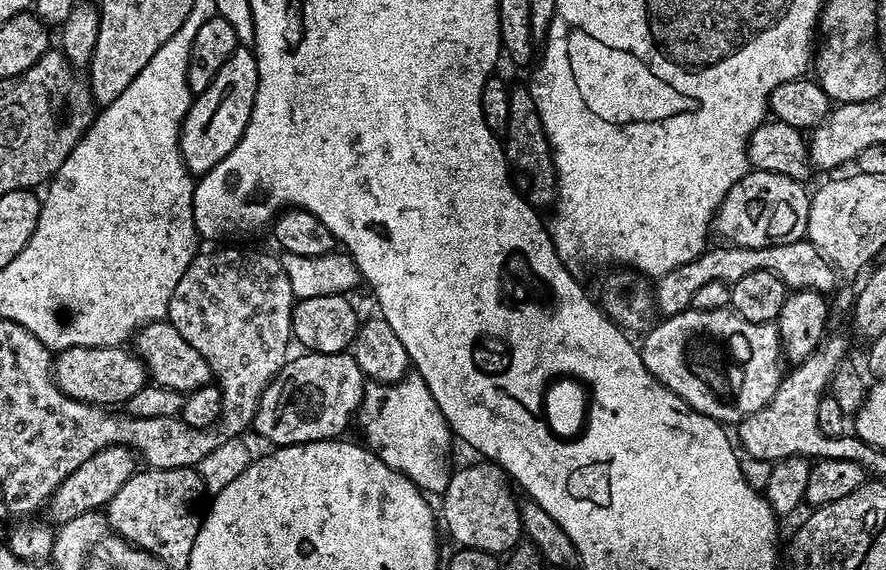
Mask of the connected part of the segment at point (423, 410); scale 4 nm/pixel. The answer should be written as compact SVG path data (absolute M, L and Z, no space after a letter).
M414 370L409 371L396 384L369 383L360 403L358 424L364 431L363 443L374 455L382 458L386 466L398 470L425 494L442 494L450 482L452 472L448 468L448 447L454 444L442 410L430 394L430 386Z

